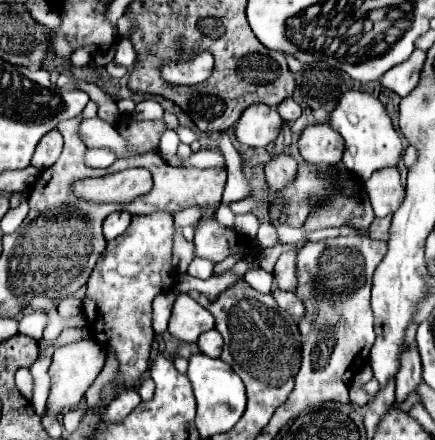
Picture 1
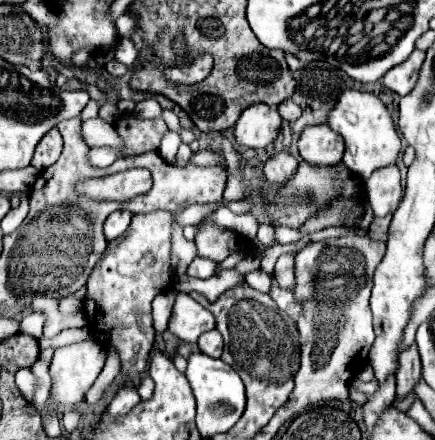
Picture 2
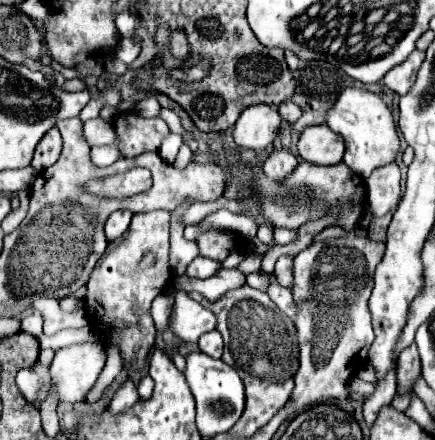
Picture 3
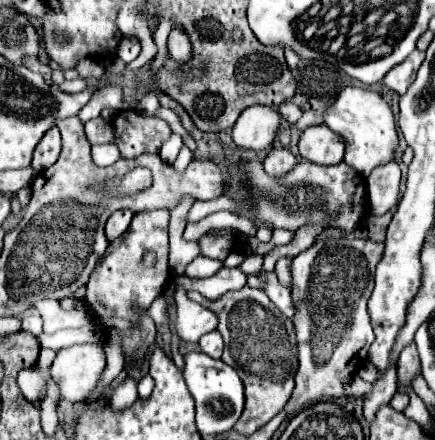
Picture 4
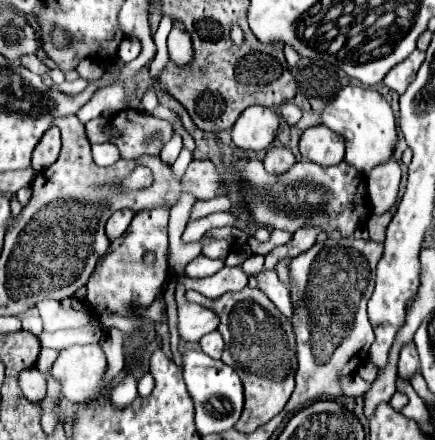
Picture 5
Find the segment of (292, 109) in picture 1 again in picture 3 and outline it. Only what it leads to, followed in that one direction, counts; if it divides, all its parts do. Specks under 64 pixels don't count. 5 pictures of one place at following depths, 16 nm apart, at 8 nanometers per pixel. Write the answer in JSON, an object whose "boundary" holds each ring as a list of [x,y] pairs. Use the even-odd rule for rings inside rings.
{"boundary":[[[282,102],[280,106],[278,106],[278,112],[280,112],[280,116],[284,118],[284,120],[288,120],[290,124],[294,124],[300,116],[302,116],[302,110],[294,104],[294,102]]]}

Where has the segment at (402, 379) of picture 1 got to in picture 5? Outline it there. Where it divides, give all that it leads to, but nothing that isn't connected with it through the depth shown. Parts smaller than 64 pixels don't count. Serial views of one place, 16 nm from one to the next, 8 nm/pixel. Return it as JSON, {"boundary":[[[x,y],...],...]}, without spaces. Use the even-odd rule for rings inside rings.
{"boundary":[[[408,342],[402,346],[400,350],[400,360],[398,360],[398,374],[404,380],[410,380],[410,376],[418,370],[418,354],[416,354],[416,346],[414,342]]]}

